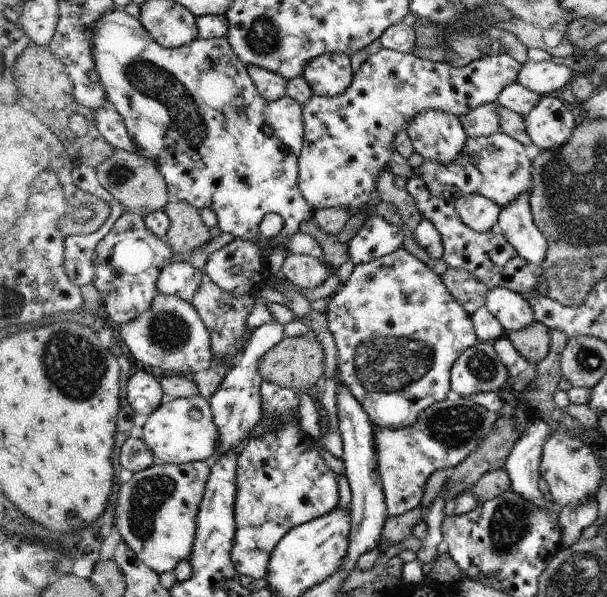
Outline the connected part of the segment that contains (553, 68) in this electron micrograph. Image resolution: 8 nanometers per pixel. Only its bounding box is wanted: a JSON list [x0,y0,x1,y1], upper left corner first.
[516,59,574,97]

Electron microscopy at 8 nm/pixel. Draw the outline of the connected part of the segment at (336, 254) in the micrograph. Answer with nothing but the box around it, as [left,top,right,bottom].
[299,219,348,272]

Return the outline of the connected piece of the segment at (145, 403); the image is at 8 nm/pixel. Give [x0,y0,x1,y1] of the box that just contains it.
[128,370,165,414]

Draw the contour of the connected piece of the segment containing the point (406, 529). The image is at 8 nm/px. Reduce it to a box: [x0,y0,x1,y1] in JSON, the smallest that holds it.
[378,505,430,556]

